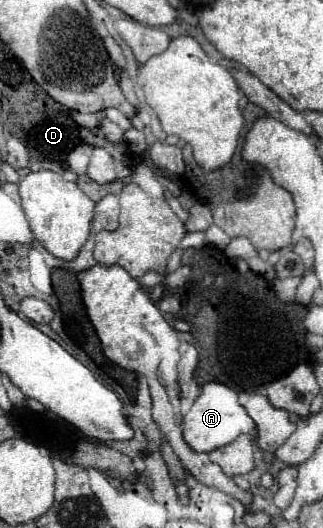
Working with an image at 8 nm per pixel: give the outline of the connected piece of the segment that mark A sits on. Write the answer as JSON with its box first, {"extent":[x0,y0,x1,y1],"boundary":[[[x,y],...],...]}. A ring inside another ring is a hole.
{"extent":[183,383,255,453],"boundary":[[[221,383],[203,385],[201,395],[193,403],[193,407],[183,417],[183,439],[195,453],[209,453],[231,443],[239,433],[255,433],[255,425],[251,417],[247,417],[245,409],[237,401],[237,393]]]}

